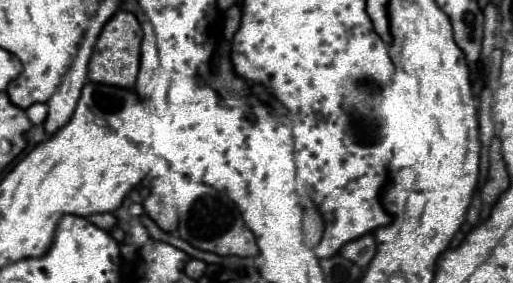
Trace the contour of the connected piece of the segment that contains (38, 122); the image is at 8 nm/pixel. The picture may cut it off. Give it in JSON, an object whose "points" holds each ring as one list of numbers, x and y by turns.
{"points":[[45,102,31,104,31,106,27,108,27,116,29,116,29,120,33,122,35,128,43,126,43,122,45,122,45,118,47,118,47,104,45,104]]}

